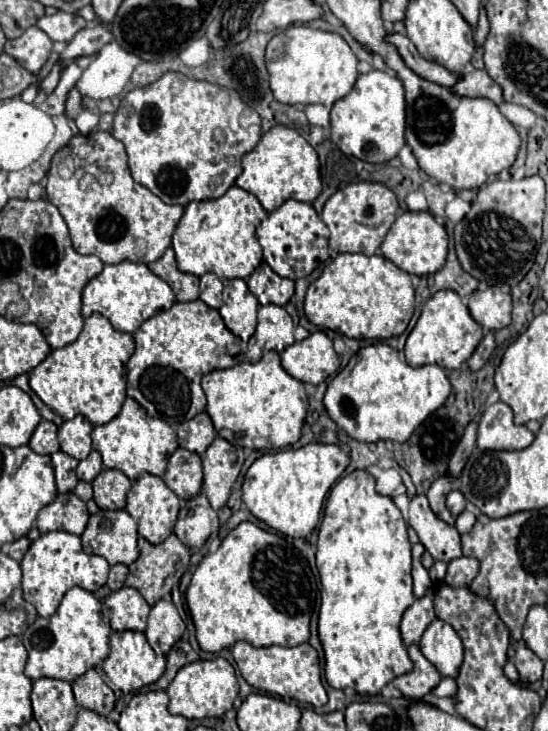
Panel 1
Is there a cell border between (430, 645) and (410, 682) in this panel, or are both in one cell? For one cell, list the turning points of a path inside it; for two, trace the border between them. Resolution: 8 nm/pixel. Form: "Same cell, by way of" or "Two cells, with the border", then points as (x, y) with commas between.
Two cells, with the border (418, 644), (421, 653), (423, 653), (423, 655), (431, 663), (433, 663), (435, 669), (437, 669), (437, 671), (442, 675), (442, 677)

